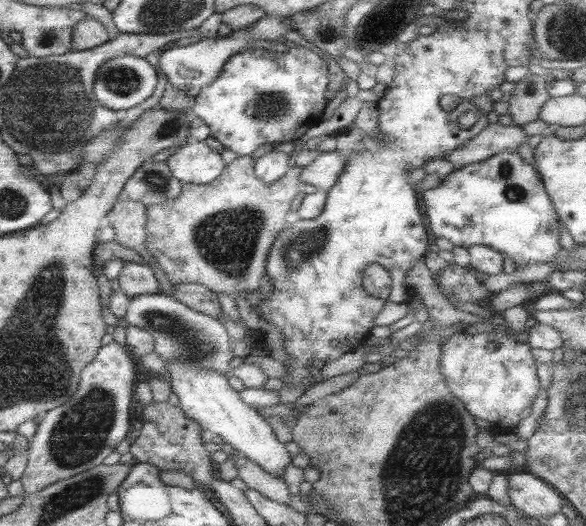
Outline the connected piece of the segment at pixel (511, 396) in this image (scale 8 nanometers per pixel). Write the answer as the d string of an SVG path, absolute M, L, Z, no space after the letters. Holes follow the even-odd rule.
M500 330L483 333L456 333L445 339L440 360L441 374L450 391L465 405L480 425L516 427L531 415L541 385L536 374L538 363L527 343L514 340ZM497 341L498 348L488 350L488 343Z

